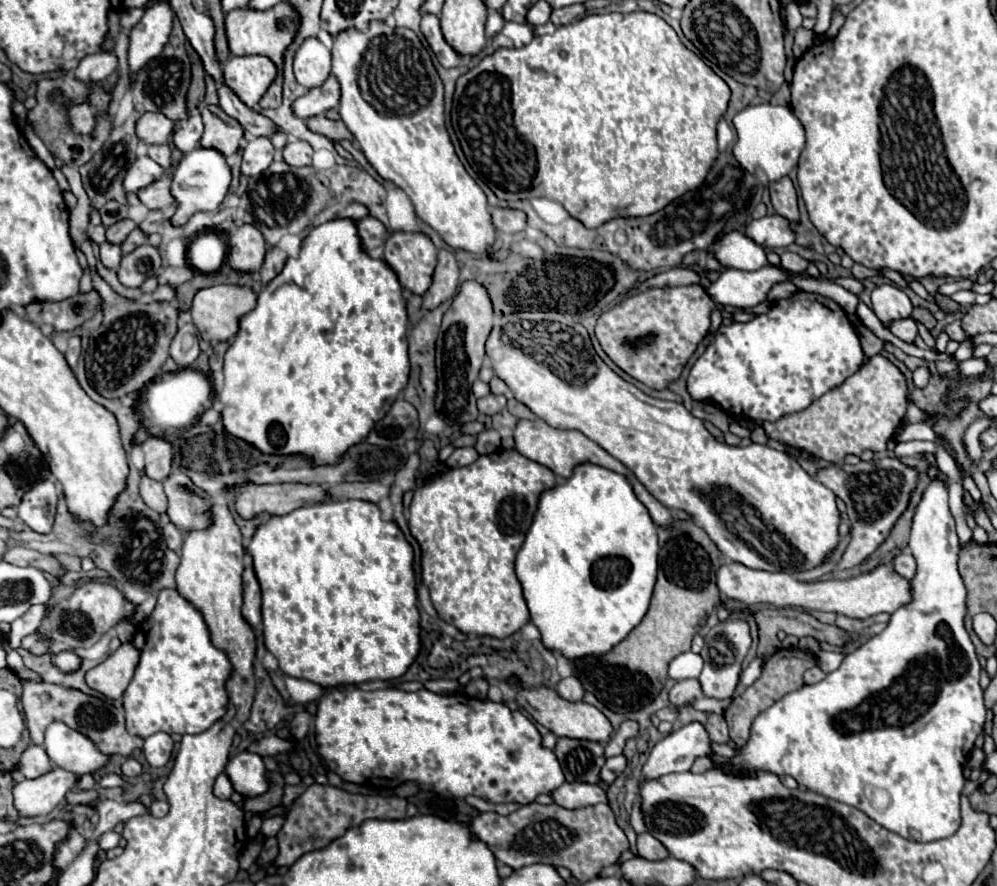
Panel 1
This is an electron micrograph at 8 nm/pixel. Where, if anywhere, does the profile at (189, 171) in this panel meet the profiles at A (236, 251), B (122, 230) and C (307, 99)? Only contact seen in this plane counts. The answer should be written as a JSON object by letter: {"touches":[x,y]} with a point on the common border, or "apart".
{"A":"apart","B":"apart","C":"apart"}

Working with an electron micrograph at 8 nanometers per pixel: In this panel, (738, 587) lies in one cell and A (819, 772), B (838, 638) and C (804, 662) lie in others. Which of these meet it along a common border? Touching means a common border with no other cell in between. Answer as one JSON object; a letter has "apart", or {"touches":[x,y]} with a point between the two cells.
{"A":{"touches":[907,601]},"B":{"touches":[786,606]},"C":"apart"}

